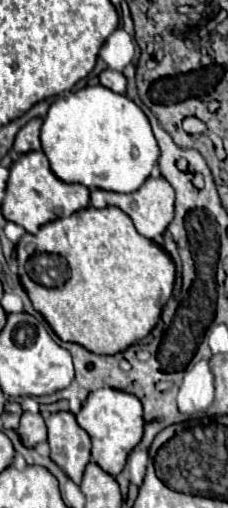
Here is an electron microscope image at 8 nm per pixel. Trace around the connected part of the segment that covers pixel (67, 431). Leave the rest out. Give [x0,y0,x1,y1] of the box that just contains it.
[46,411,90,483]

